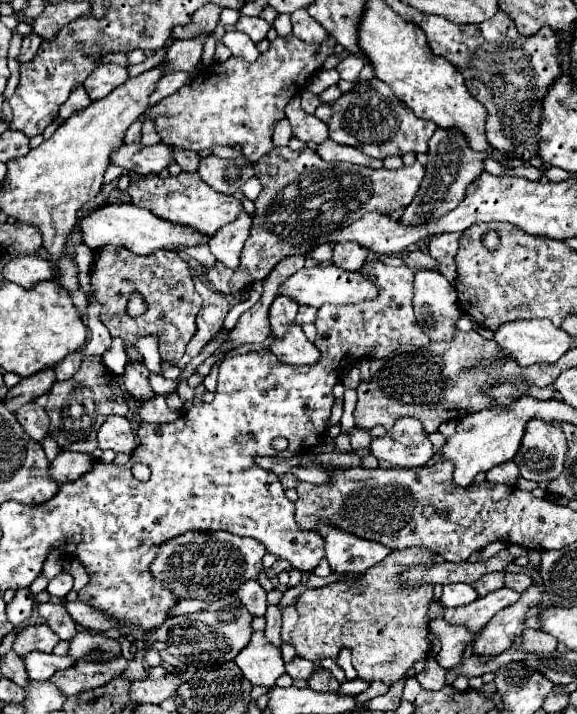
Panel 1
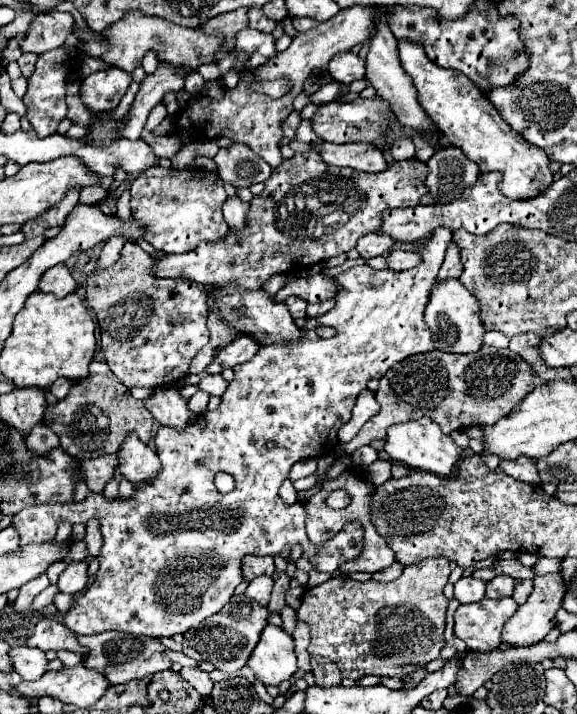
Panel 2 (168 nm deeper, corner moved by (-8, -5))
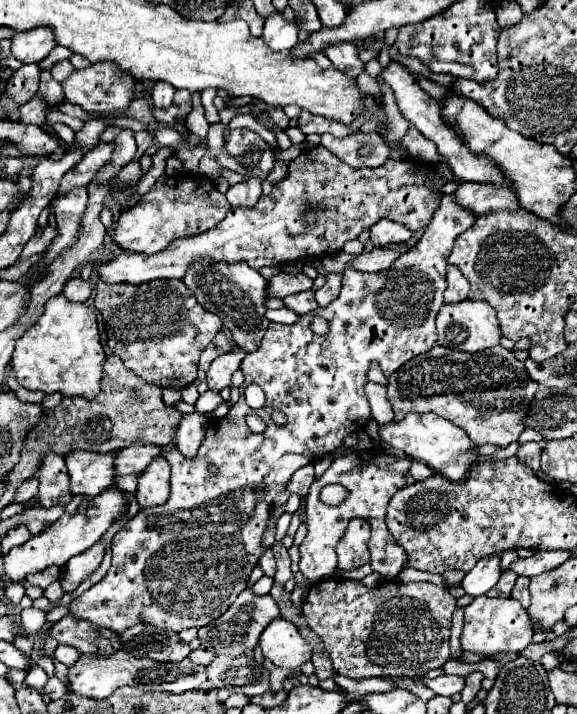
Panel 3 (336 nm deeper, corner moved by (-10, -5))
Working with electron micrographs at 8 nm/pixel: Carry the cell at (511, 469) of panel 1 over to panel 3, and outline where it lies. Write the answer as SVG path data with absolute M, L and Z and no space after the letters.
M530 441L530 443L522 443L516 455L524 465L528 465L534 473L538 473L540 471L540 453L542 453L542 445Z

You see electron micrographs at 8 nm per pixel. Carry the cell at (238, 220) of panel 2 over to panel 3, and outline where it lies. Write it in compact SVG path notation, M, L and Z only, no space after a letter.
M246 179L236 185L230 185L226 199L230 201L232 207L252 207L262 195L262 181L260 179Z

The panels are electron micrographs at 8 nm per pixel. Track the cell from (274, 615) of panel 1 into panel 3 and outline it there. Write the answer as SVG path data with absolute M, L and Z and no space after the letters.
M276 541L272 545L272 551L276 555L276 575L274 575L274 581L276 583L286 583L288 579L292 579L292 571L290 571L290 557L288 557L288 551L286 547L282 545L282 541Z

